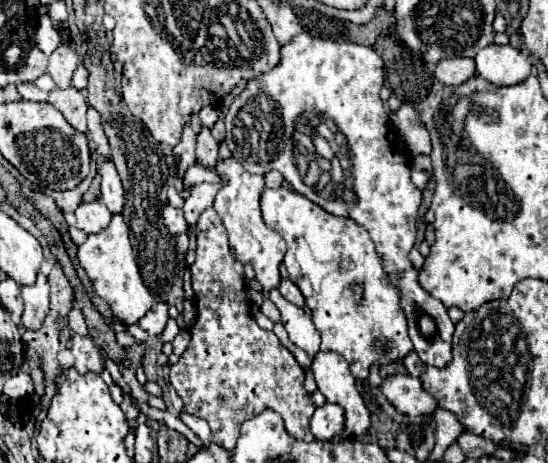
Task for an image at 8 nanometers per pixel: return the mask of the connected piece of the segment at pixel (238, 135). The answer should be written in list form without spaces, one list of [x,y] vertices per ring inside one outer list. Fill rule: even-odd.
[[[300,33],[292,39],[292,43],[284,45],[280,49],[280,57],[282,61],[272,71],[248,81],[246,89],[230,105],[224,117],[228,149],[248,173],[264,175],[276,169],[298,193],[306,195],[332,215],[354,219],[368,231],[376,251],[384,259],[384,269],[392,285],[396,285],[400,291],[414,351],[426,365],[438,369],[446,367],[452,361],[454,323],[450,321],[446,307],[420,287],[418,271],[408,259],[408,251],[416,239],[416,217],[422,193],[410,181],[408,151],[402,147],[400,153],[396,135],[388,127],[388,113],[380,99],[380,89],[384,85],[382,57],[372,47],[346,41],[324,41],[308,33]],[[310,111],[330,117],[348,141],[348,153],[352,157],[352,189],[356,195],[356,199],[350,203],[342,199],[320,197],[316,189],[308,187],[298,173],[292,135],[298,117]],[[420,315],[434,319],[434,335],[424,337],[420,333]]]

